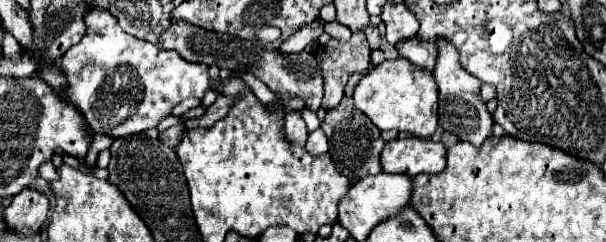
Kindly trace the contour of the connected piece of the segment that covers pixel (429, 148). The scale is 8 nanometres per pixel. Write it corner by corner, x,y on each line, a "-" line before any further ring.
394,139
384,145
380,163
382,169
392,175
436,175
442,173
446,167
446,147
430,139

